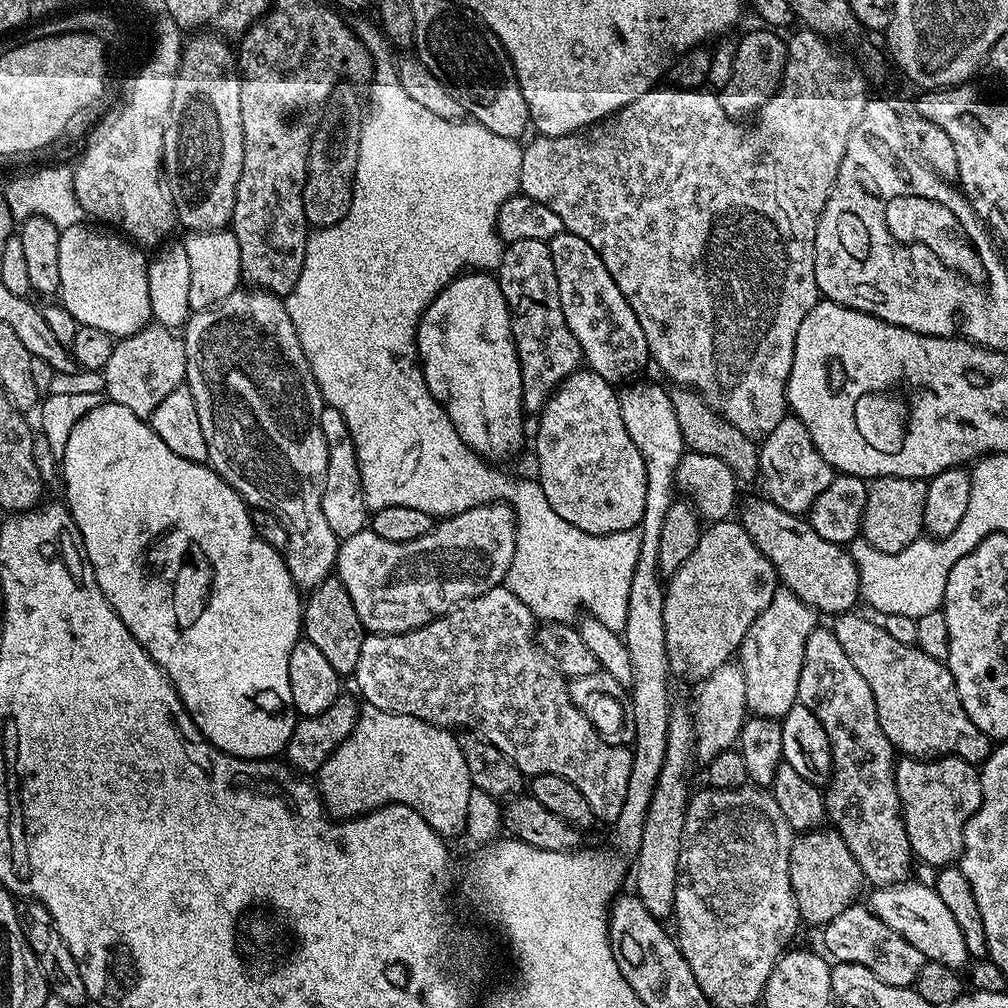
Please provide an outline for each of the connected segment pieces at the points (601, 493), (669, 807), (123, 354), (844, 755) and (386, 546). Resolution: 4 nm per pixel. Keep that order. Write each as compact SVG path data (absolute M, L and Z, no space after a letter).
M591 370L571 372L544 403L538 419L536 472L554 514L595 536L636 528L646 506L646 466L626 434L613 381Z
M680 706L673 707L668 720L666 760L662 774L658 774L658 786L654 786L654 798L650 798L650 810L642 826L642 842L634 853L636 860L636 888L634 895L661 922L673 915L676 907L676 879L678 878L678 854L684 841L684 819L688 813L690 787L686 780L688 767L694 764L696 725L691 711Z
M149 322L134 334L121 336L112 345L110 362L102 370L107 399L118 406L126 406L136 416L151 417L158 405L178 385L185 383L186 350L183 339L173 329Z
M817 626L806 638L802 674L798 678L798 700L811 708L818 722L822 722L822 730L826 730L826 738L830 738L832 779L826 785L824 806L831 827L840 832L842 842L850 846L850 854L854 854L854 862L858 862L869 885L905 883L913 871L914 857L910 838L906 838L904 816L900 813L894 749L886 734L882 734L878 710L874 706L874 694L870 694L870 686L866 686L866 678L854 670L854 662L846 658L846 650L842 650L831 627Z
M483 504L441 519L429 532L422 534L422 538L410 542L386 542L386 538L378 538L378 534L371 530L354 534L354 538L340 541L334 572L342 586L346 586L346 594L350 594L350 602L354 602L354 611L365 633L389 636L426 626L464 601L478 598L491 588L501 587L508 579L515 545L516 515L511 504Z

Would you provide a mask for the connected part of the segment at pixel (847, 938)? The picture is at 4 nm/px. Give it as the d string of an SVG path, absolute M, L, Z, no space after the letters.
M853 902L849 908L842 910L838 918L823 925L822 932L825 948L823 951L835 963L866 966L866 970L870 970L890 986L906 988L915 985L918 970L922 970L922 966L926 963L924 955L914 950L914 946L910 946L910 942L906 942L902 934L890 930L890 926L882 922L882 918L875 916L871 907L864 905L863 908L860 902Z

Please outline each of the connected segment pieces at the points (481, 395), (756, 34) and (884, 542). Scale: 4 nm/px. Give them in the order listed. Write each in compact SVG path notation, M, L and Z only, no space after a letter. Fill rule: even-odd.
M469 272L451 280L420 315L420 325L416 328L416 351L430 394L448 409L454 430L458 430L462 442L466 442L477 456L497 462L523 442L526 413L520 363L512 337L512 316L495 275Z
M759 27L736 40L734 70L730 70L730 82L726 82L726 86L719 93L722 110L726 110L726 114L733 120L743 121L745 118L755 117L760 107L776 93L780 81L784 79L788 61L785 37L780 37L783 35L771 27Z
M878 476L868 484L866 510L862 514L860 536L870 546L886 554L898 554L906 550L924 532L923 511L928 480L911 480L905 476Z

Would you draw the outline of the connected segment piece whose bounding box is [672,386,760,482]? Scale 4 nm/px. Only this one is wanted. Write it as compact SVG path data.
M683 386L672 392L674 415L678 417L678 427L682 430L685 449L698 454L710 454L714 458L722 458L726 466L736 475L737 481L755 481L760 471L760 454L758 444L753 437L742 434L738 426L726 422L710 405L696 392Z

